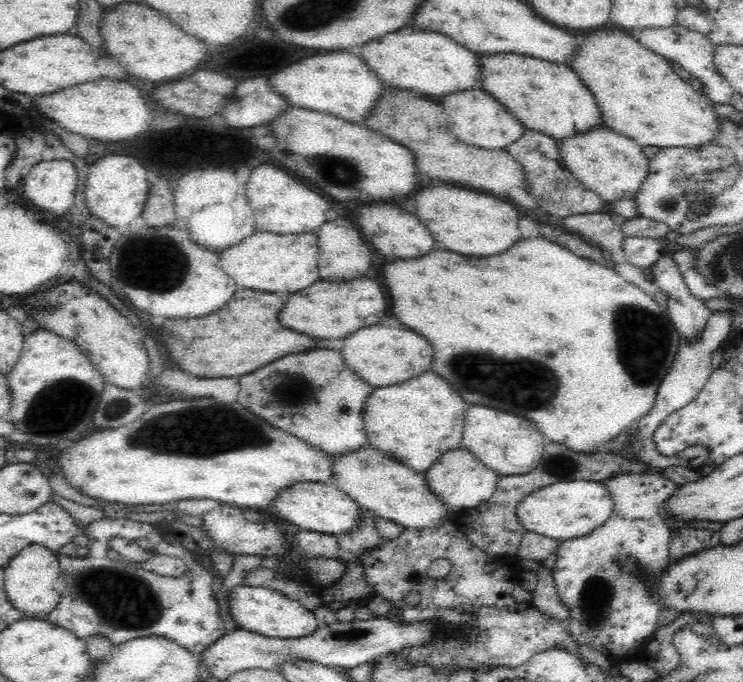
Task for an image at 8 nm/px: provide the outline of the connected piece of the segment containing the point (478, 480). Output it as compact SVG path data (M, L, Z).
M452 450L442 454L438 460L424 472L424 480L430 491L448 507L448 510L454 512L466 508L476 508L478 504L490 500L496 486L498 486L499 474L490 470L484 464L480 464L480 460L476 455L468 450Z

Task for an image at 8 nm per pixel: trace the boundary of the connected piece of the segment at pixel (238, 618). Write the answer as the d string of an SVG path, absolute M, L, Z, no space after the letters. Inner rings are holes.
M238 585L231 590L228 605L236 627L266 637L282 639L304 638L318 628L314 612L306 609L297 600L288 598L284 593L266 587Z

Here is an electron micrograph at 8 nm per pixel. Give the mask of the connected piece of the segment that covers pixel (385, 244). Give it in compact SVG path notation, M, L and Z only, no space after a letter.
M370 203L368 205L353 206L356 210L356 222L354 222L363 234L366 242L374 244L374 248L382 256L394 256L394 258L418 258L434 250L436 242L434 235L428 227L414 214L402 210L398 204Z

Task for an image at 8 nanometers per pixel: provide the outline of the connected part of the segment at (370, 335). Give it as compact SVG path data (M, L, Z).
M374 324L350 334L344 340L342 356L346 358L346 364L350 366L350 370L360 378L364 378L366 383L372 386L390 386L390 384L398 384L402 380L414 378L422 372L430 372L434 350L414 330Z

